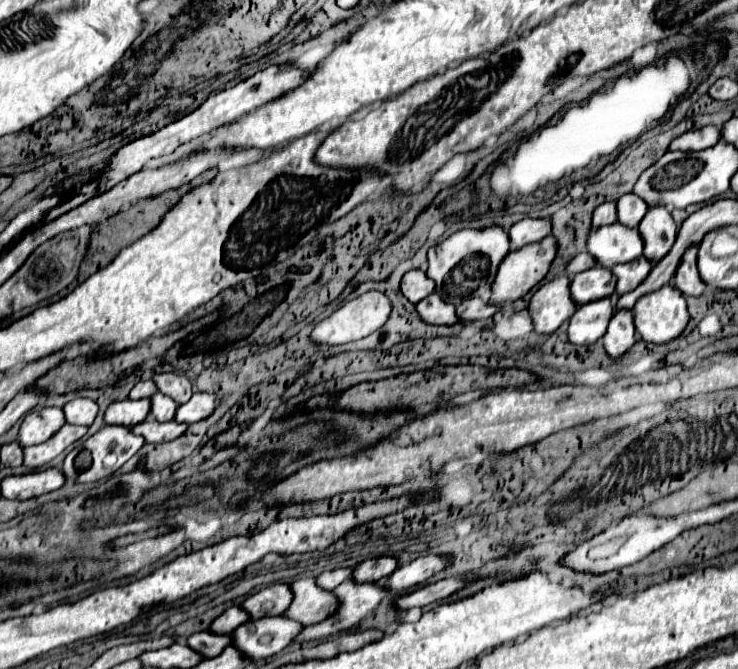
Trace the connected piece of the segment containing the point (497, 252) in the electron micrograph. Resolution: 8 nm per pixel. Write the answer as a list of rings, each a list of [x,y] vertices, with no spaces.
[[[488,226],[480,230],[458,230],[444,242],[428,250],[428,278],[436,282],[436,292],[444,302],[460,304],[466,298],[486,298],[496,278],[498,266],[510,252],[510,238],[502,226]]]

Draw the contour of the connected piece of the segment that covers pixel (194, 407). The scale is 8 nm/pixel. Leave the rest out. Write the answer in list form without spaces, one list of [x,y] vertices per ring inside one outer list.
[[[196,392],[186,404],[178,406],[176,420],[184,424],[194,424],[200,420],[206,420],[218,406],[218,396],[208,392]]]

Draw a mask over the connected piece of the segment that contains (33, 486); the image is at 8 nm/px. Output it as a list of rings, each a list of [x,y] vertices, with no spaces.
[[[48,468],[42,472],[30,472],[22,476],[8,476],[2,482],[2,496],[10,500],[28,500],[54,492],[64,486],[64,474],[58,468]]]

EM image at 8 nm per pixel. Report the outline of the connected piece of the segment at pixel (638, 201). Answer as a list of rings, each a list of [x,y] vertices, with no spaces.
[[[628,194],[618,200],[618,222],[620,224],[628,224],[630,228],[636,228],[646,212],[648,212],[648,204],[636,194]]]

